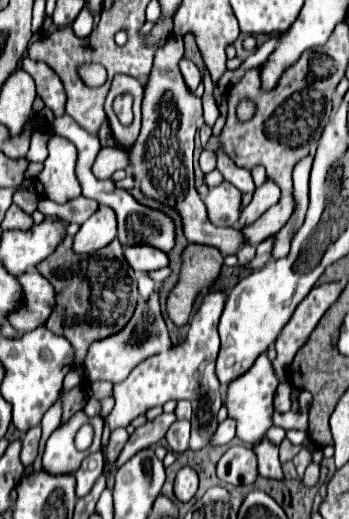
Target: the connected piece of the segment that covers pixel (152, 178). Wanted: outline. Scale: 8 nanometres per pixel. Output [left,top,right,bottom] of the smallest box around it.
[125,46,245,256]

